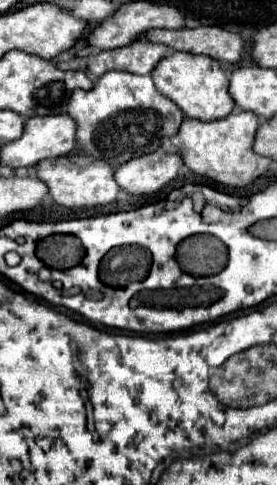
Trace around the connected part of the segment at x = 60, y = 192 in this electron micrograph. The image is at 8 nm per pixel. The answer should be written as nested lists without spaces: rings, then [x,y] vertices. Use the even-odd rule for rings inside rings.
[[[66,155],[56,159],[44,159],[38,163],[38,177],[48,185],[50,197],[64,207],[98,207],[114,203],[118,193],[122,191],[120,185],[114,181],[114,169],[90,155]]]

